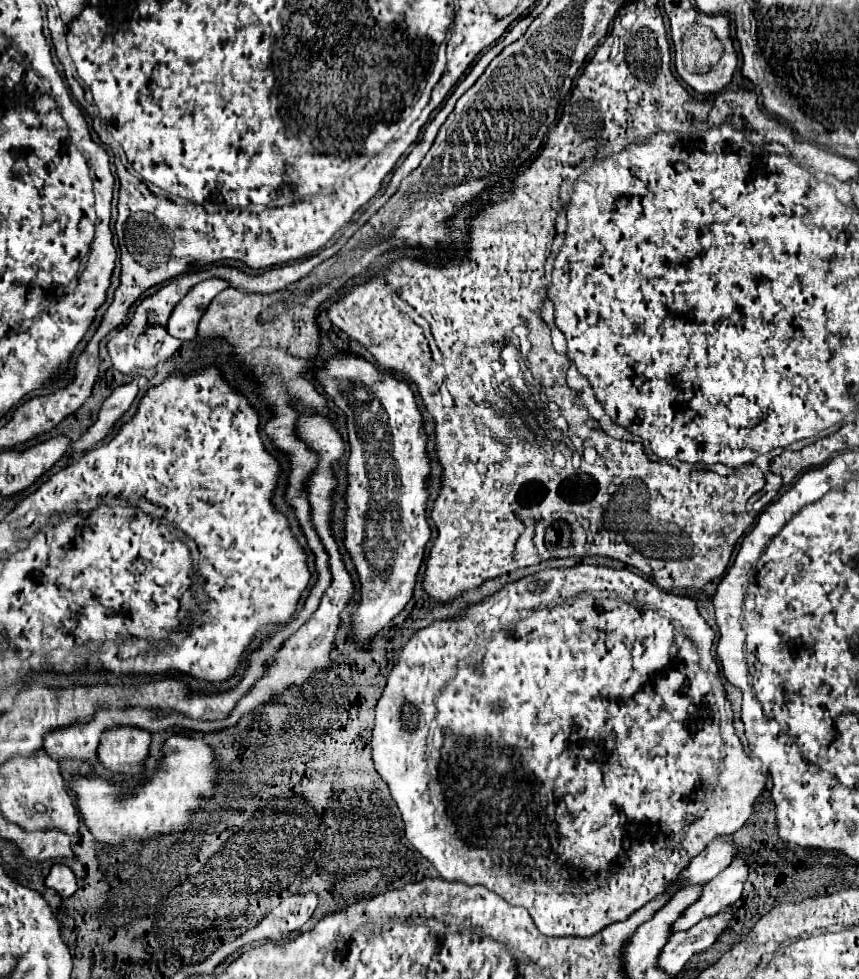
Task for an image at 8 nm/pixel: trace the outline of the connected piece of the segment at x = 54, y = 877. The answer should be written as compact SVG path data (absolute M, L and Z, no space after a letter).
M55 864L51 868L51 874L45 878L45 886L55 890L61 898L69 898L77 890L73 872L67 866L61 866L61 864Z

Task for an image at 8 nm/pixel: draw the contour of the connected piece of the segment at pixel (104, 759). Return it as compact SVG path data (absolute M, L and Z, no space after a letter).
M117 726L101 734L97 754L101 764L109 770L139 774L143 770L143 760L149 754L151 736L147 730L135 726Z

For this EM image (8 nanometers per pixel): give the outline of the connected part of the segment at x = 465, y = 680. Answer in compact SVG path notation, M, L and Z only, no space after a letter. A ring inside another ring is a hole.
M573 566L573 568L547 568L547 570L541 570L537 574L529 574L529 576L523 576L521 580L515 580L511 584L505 584L503 590L499 590L497 594L493 596L485 596L483 600L479 600L477 604L471 604L467 608L465 614L457 616L457 618L447 618L447 620L439 620L439 622L433 622L421 630L417 630L409 642L403 646L401 654L399 654L399 660L395 662L391 674L389 674L389 680L387 680L387 686L385 686L385 692L383 696L379 698L377 706L375 706L375 726L373 726L373 740L371 740L371 756L373 756L373 762L375 762L375 770L377 774L381 776L381 780L389 786L389 792L391 792L391 798L393 802L397 804L399 812L401 812L401 818L403 818L403 824L405 824L405 836L407 840L413 844L413 848L423 856L427 858L435 870L441 874L441 878L445 880L459 880L463 884L469 884L469 886L475 886L475 884L481 884L489 890L493 890L495 894L499 894L507 904L511 906L523 906L527 908L527 912L531 914L535 926L539 928L541 934L545 936L593 936L597 934L599 930L603 930L605 926L609 924L615 924L615 922L623 922L627 920L635 910L639 910L641 906L645 906L649 900L653 900L657 894L663 894L665 888L669 888L671 884L675 884L679 872L691 862L693 856L697 856L699 852L703 852L703 848L715 838L715 836L721 836L721 834L733 834L737 832L751 816L751 810L753 810L753 804L755 800L759 798L759 794L765 790L765 784L767 784L767 772L763 768L755 768L753 762L747 760L747 766L745 768L745 756L743 756L743 748L741 748L741 742L739 738L735 736L735 730L733 730L733 712L731 712L731 704L725 696L725 690L723 690L723 684L721 684L721 676L719 676L719 665L716 662L713 654L713 642L715 633L709 625L697 612L697 602L687 598L687 596L673 596L665 590L661 590L659 586L651 584L647 578L641 578L629 570L613 570L613 568L603 568L603 566ZM685 828L683 840L679 844L679 848L675 848L675 836L679 832L683 832ZM541 864L557 864L557 872L561 872L563 876L577 876L581 880L589 878L589 876L599 876L599 880L609 880L607 882L601 882L601 886L593 892L587 892L587 894L573 894L567 886L563 886L563 880L555 874L549 874L541 872Z

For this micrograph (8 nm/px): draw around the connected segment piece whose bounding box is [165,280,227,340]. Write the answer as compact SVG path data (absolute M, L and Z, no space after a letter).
M207 280L191 288L191 292L171 312L171 318L165 326L167 332L179 340L195 340L197 324L203 312L207 310L209 302L225 288L227 284L223 284L223 280Z

